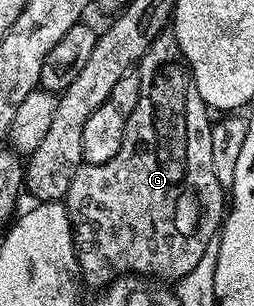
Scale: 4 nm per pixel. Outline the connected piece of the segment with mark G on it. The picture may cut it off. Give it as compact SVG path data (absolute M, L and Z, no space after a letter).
M171 33L158 35L140 57L137 70L141 77L141 97L137 97L137 109L133 109L133 113L126 116L123 124L123 140L117 157L109 157L109 161L104 163L84 163L77 169L65 196L67 216L71 222L71 236L75 242L75 257L79 261L80 272L85 279L87 274L89 282L100 285L112 283L121 275L142 275L156 281L168 281L167 279L178 281L181 277L185 277L185 273L189 273L189 269L193 269L193 265L197 265L197 261L201 261L201 253L205 253L205 249L216 238L225 218L225 189L217 181L213 161L214 141L211 135L213 119L207 116L209 108L203 103L201 94L197 91L190 65L182 55L175 36Z

